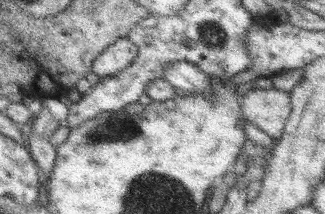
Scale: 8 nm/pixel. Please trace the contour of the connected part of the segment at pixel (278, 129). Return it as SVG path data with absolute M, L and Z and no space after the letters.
M255 89L238 97L244 121L273 138L280 138L289 113L288 93L280 89Z

